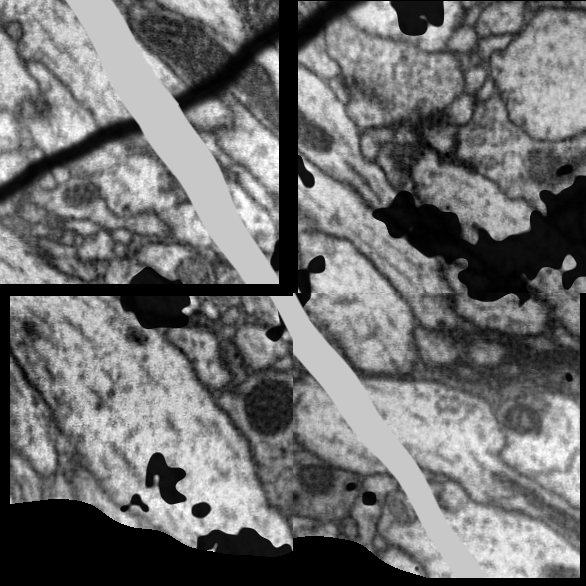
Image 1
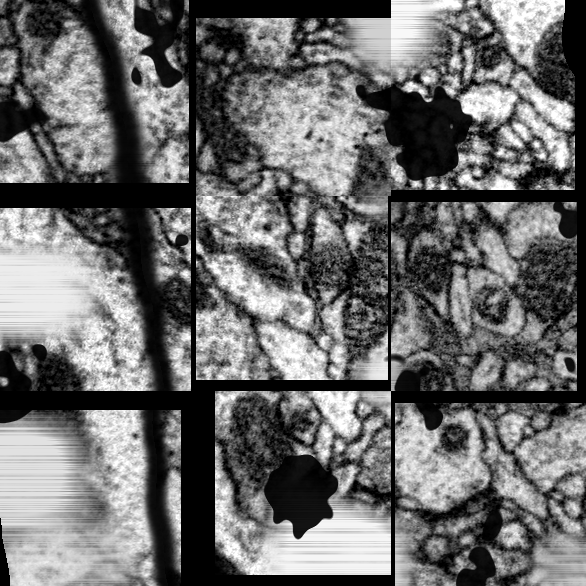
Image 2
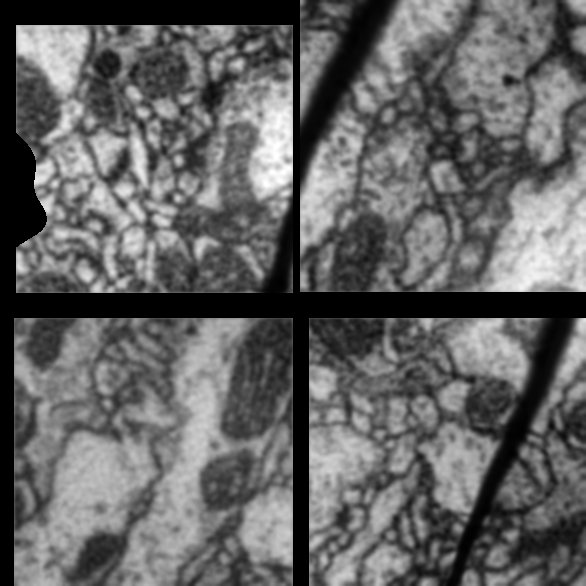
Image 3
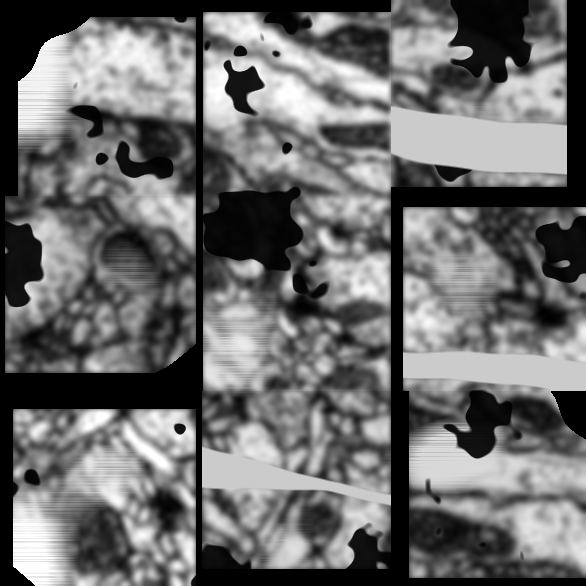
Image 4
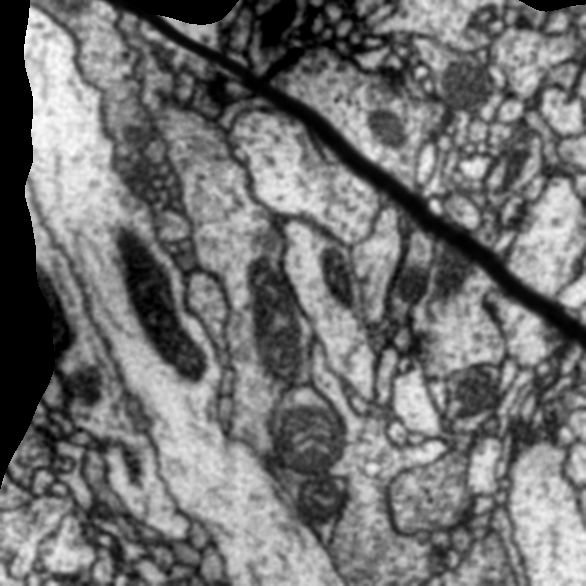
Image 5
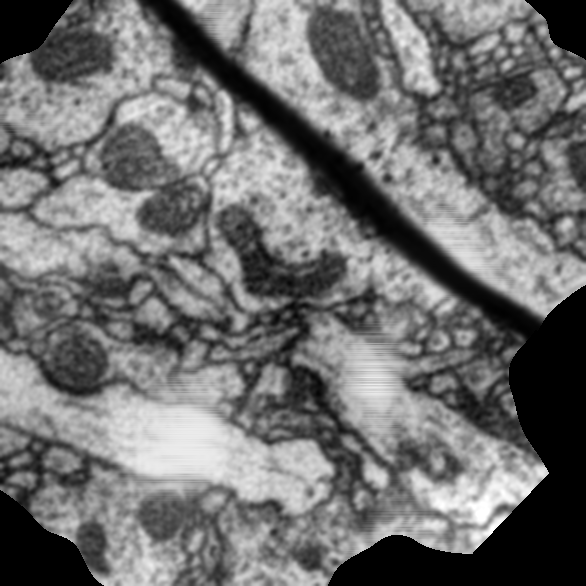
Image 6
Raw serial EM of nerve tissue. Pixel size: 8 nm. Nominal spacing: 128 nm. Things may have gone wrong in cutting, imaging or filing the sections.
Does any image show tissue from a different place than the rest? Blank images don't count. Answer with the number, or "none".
1

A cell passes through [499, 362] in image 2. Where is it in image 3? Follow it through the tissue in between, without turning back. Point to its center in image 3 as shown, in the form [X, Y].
[425, 409]

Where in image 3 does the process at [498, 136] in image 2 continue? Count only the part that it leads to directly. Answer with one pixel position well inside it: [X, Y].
[71, 191]

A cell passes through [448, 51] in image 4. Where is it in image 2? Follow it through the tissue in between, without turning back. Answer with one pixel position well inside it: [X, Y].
[303, 366]

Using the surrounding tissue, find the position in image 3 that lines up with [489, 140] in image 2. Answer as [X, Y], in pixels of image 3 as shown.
[104, 173]

